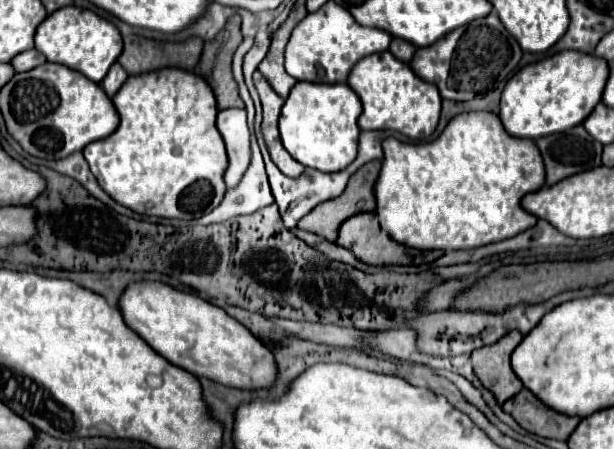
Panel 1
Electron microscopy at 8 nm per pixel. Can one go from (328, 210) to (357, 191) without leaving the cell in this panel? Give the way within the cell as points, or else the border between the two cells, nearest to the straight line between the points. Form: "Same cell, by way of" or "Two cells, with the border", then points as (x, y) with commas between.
Same cell, by way of (344, 207)

